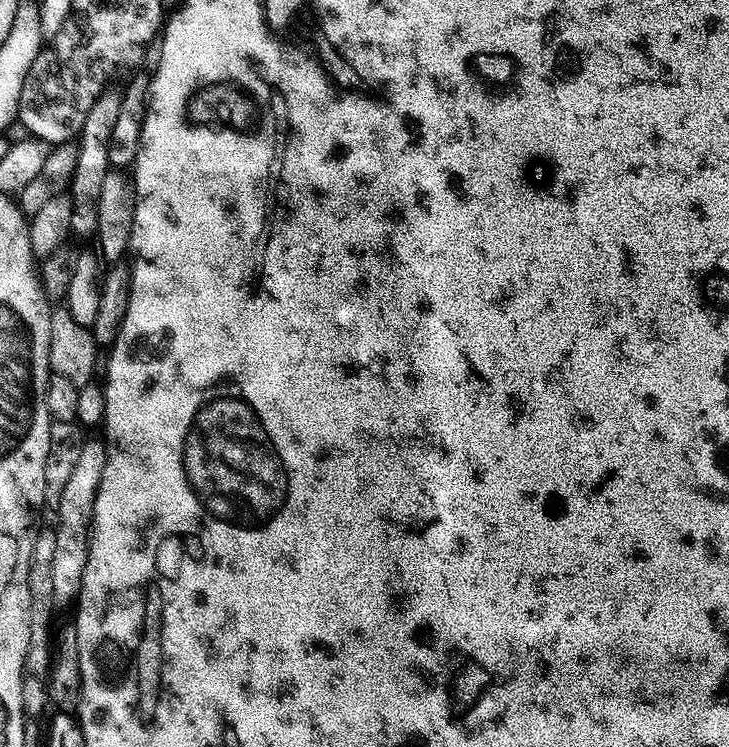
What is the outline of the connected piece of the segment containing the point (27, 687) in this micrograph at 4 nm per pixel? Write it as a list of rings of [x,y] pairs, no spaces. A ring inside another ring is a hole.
[[[48,528],[48,530],[37,533],[37,536],[33,539],[30,570],[27,572],[27,585],[30,586],[31,598],[31,602],[28,604],[28,617],[31,622],[30,642],[26,652],[26,661],[23,663],[22,702],[24,715],[29,719],[38,717],[50,704],[46,686],[52,661],[50,624],[54,606],[56,606],[56,599],[53,594],[53,558],[56,541],[56,533],[53,529]]]

